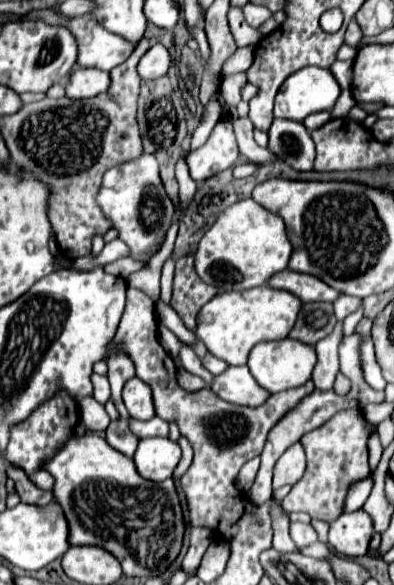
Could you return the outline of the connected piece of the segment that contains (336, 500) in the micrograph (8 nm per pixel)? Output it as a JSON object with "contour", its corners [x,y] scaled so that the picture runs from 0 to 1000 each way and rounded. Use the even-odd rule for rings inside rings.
{"contour":[[[911,697],[855,704],[820,732],[799,732],[764,749],[764,762],[779,776],[779,803],[744,838],[718,851],[718,872],[779,875],[789,885],[845,892],[871,879],[876,851],[896,824],[937,817],[937,769],[931,752],[952,738],[952,725],[926,718]]]}

